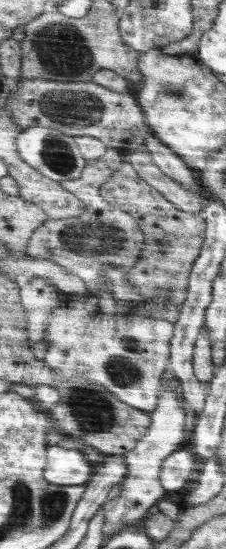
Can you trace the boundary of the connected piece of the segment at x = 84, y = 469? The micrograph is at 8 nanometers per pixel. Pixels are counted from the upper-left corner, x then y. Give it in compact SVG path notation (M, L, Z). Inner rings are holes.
M50 446L46 450L46 457L49 458L46 462L45 469L46 481L54 485L63 485L67 487L86 485L89 478L93 477L92 463L90 463L80 451L76 451L76 449L64 449L64 447Z

